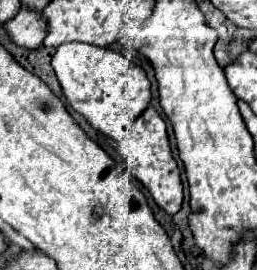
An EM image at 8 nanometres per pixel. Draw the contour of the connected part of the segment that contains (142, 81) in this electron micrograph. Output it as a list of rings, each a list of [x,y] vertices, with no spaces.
[[[66,43],[56,49],[52,67],[74,111],[78,111],[94,129],[112,139],[118,139],[150,103],[152,95],[146,73],[118,51],[98,49],[86,43]]]

